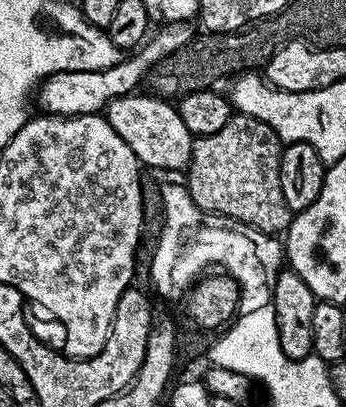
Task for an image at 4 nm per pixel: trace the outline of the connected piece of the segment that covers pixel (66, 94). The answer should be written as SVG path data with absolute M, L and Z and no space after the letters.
M173 23L159 28L135 53L121 58L118 65L101 71L63 71L44 80L38 88L38 99L49 115L95 115L103 112L108 102L123 95L131 95L145 82L149 69L166 55L174 53L192 40L194 31L187 23Z

